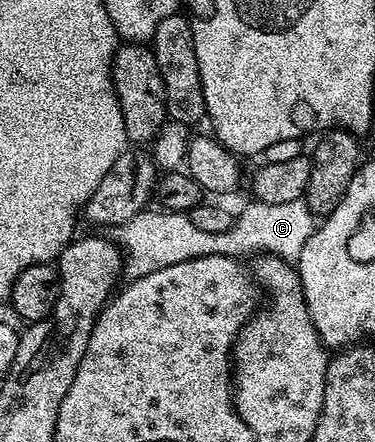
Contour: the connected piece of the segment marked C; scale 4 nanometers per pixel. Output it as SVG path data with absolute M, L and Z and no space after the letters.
M303 198L285 201L282 205L266 205L255 201L235 216L234 222L224 232L203 232L187 217L178 211L163 209L145 209L131 217L119 228L119 242L126 256L126 271L129 276L145 275L166 265L178 265L178 261L190 261L194 257L211 255L230 255L242 257L244 253L263 253L277 255L280 259L299 260L302 245L310 238L314 230L314 216Z

